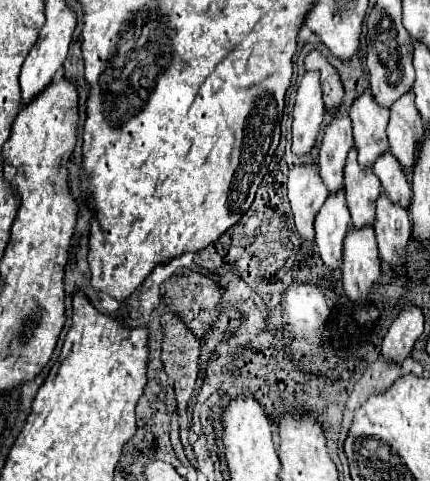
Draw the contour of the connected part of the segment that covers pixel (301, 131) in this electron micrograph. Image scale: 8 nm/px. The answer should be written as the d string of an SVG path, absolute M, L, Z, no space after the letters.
M310 70L302 76L292 116L292 152L296 156L304 156L312 150L324 118L322 86L320 74L316 70Z

